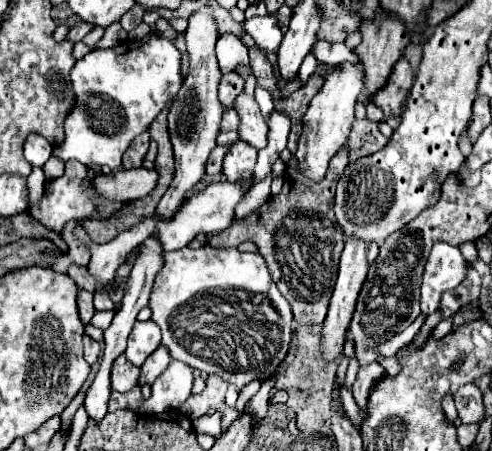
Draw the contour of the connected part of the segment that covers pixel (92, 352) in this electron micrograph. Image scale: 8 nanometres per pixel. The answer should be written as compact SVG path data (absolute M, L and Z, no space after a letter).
M84 335L84 359L92 365L92 363L96 363L98 355L100 355L100 343L94 341L92 337Z

